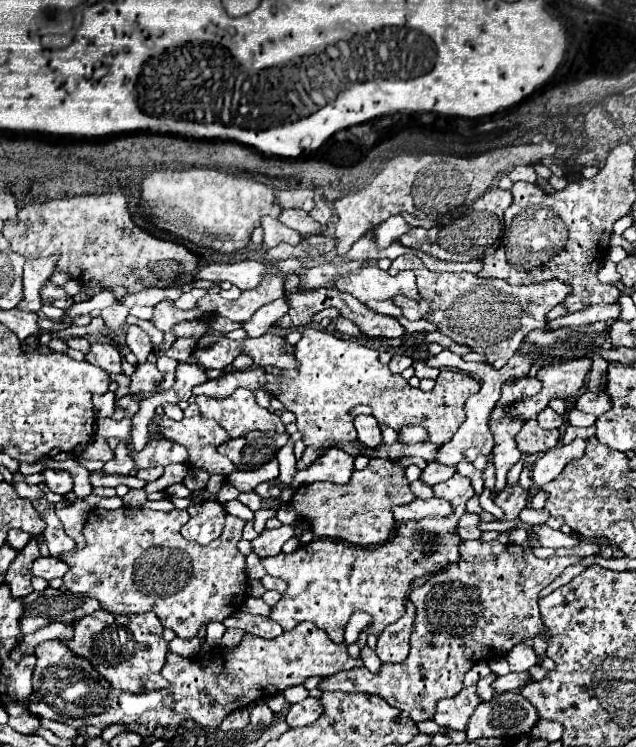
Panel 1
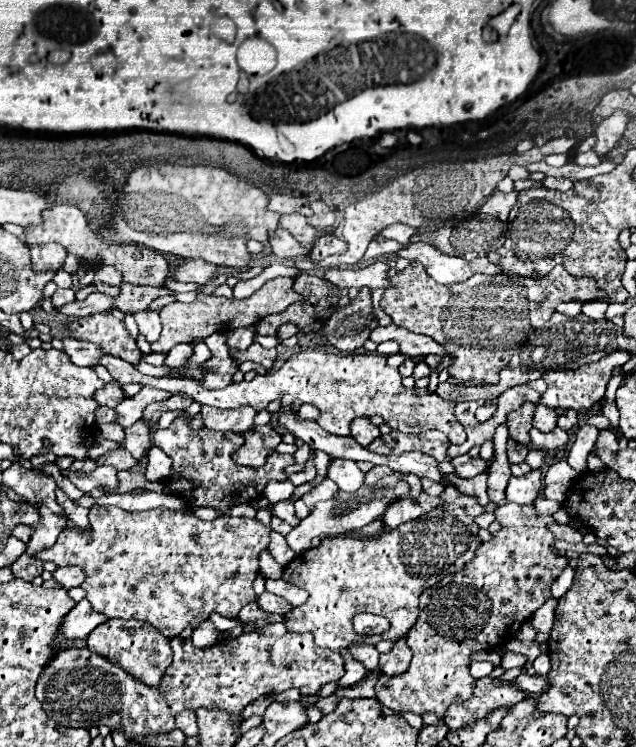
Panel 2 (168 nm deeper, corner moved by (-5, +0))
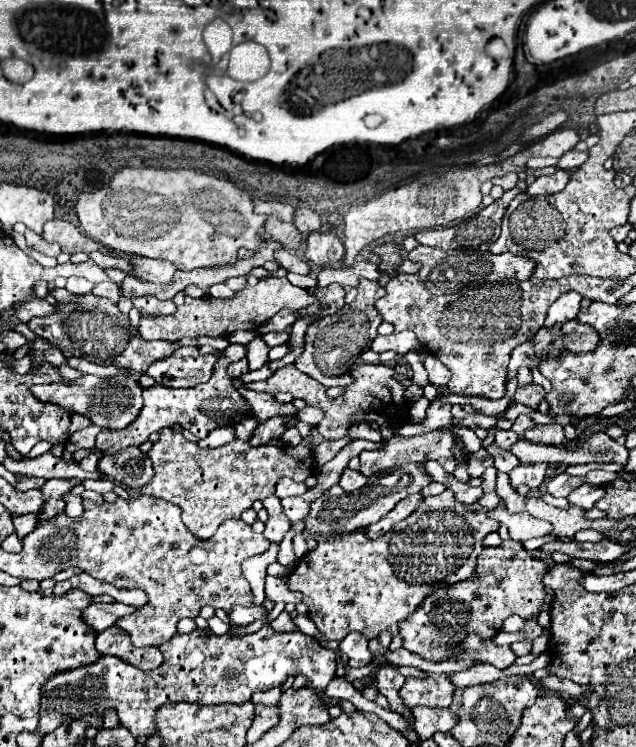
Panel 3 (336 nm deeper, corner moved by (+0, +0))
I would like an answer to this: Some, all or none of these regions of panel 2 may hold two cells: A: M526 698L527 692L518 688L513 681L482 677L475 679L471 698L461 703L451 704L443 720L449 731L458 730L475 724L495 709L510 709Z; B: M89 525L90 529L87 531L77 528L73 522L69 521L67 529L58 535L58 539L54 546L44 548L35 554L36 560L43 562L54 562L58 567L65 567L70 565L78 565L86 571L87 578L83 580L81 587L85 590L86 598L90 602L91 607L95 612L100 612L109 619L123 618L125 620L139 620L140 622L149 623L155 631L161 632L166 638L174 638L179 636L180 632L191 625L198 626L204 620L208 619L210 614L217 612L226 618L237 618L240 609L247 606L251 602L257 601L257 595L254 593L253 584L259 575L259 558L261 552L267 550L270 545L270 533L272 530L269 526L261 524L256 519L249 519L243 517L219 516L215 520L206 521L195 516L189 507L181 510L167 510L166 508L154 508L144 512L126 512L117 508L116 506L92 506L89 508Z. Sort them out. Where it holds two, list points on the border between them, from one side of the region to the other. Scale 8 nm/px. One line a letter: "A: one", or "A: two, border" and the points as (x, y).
A: one
B: one

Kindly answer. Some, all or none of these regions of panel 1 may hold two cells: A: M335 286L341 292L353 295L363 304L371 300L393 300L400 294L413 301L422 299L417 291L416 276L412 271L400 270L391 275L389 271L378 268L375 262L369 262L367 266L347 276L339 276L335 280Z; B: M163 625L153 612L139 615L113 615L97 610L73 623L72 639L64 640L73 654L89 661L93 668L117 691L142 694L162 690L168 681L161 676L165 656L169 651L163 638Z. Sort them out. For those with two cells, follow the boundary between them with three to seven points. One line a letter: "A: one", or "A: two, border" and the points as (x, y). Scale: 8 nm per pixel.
A: one
B: one

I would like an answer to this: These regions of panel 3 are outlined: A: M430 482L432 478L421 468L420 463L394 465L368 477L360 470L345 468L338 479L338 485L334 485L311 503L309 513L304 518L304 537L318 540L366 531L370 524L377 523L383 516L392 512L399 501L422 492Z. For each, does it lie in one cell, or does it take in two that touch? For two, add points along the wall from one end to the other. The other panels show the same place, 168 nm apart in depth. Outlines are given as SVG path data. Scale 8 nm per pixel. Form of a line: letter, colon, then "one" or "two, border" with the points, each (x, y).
A: two, border (368, 477), (366, 482), (355, 491), (346, 491), (337, 485)

